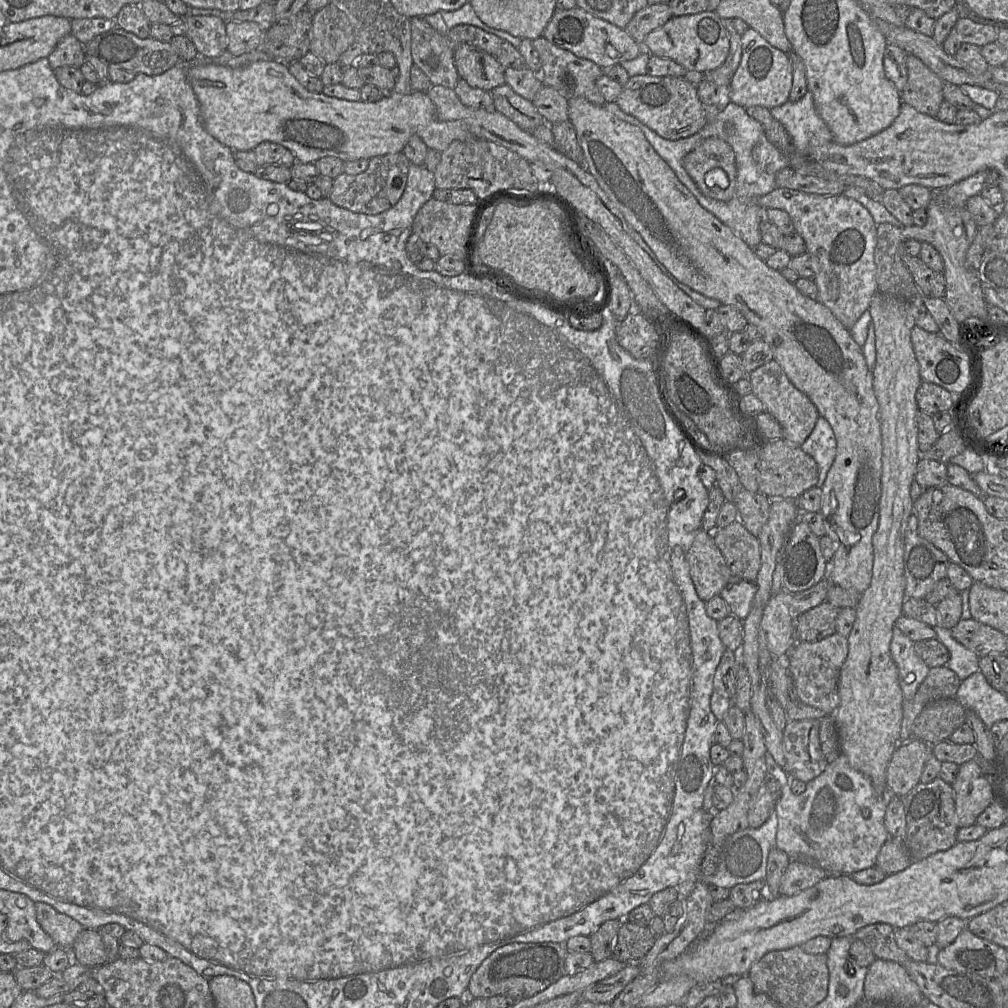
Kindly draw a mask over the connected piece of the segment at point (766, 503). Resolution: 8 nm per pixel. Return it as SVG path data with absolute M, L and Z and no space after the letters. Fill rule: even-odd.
M739 486L735 504L738 509L738 519L751 534L758 537L769 517L770 499L761 492L751 492Z

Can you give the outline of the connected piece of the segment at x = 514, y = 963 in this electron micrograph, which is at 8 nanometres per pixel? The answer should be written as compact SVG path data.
M509 943L495 949L477 968L470 978L467 989L475 998L503 995L523 1000L543 991L565 974L568 954L565 944Z

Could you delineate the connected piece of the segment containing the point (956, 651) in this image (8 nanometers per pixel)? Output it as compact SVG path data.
M937 625L934 629L936 639L949 651L950 657L946 666L954 671L961 681L979 671L979 657L955 640L951 630L940 625Z

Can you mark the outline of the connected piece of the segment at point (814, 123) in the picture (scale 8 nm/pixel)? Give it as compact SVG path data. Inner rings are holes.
M811 92L798 101L769 109L771 115L786 129L799 153L808 154L810 146L819 147L833 141L833 135L820 117Z

